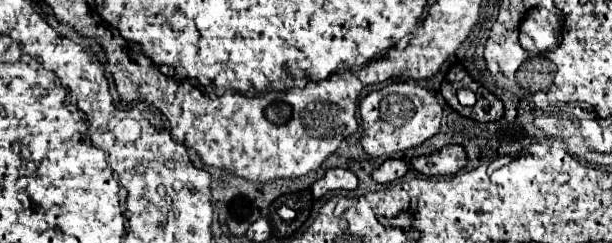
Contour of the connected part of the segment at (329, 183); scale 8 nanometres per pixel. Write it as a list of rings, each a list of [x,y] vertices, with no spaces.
[[[329,169],[325,173],[325,177],[321,177],[319,181],[313,183],[313,195],[315,197],[323,197],[329,191],[337,191],[337,189],[355,189],[357,187],[357,177],[347,171],[347,169]]]

